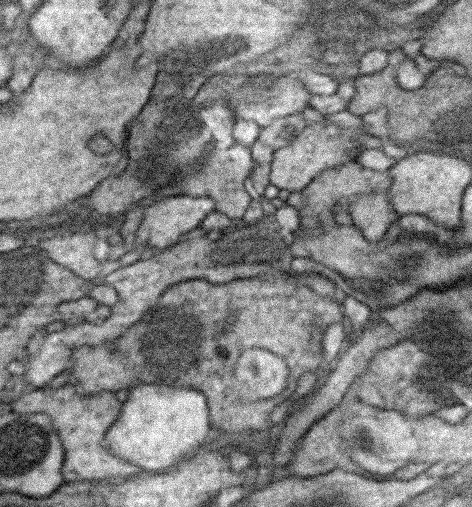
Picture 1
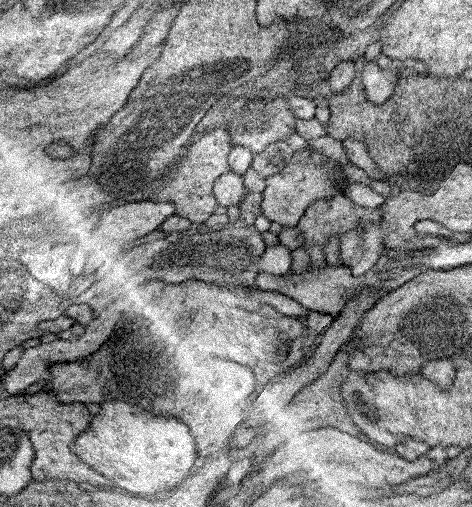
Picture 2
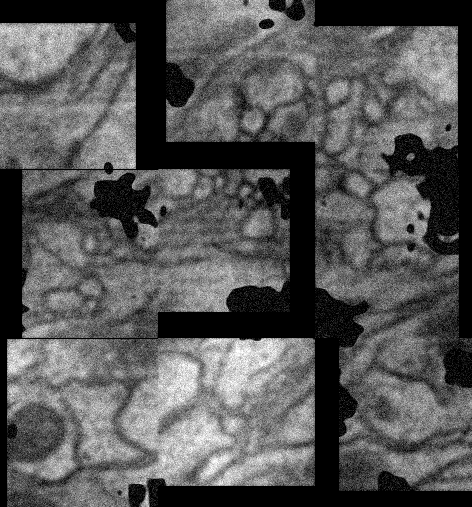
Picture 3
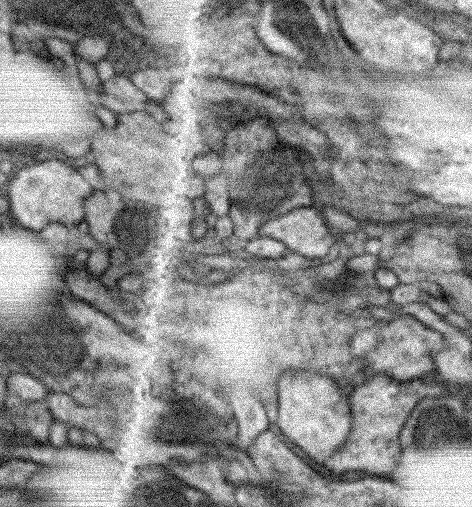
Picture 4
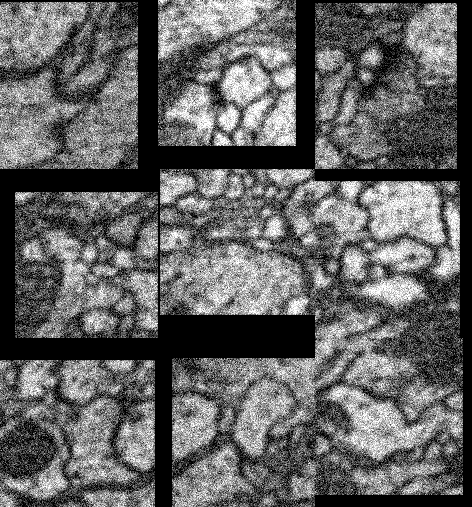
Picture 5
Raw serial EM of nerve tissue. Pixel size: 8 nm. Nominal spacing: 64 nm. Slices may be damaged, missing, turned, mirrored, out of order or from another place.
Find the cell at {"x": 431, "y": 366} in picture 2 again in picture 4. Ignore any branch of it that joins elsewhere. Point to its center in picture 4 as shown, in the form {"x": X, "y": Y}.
{"x": 24, "y": 387}

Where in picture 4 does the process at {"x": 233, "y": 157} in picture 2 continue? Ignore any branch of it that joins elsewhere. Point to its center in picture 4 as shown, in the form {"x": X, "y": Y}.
{"x": 208, "y": 165}

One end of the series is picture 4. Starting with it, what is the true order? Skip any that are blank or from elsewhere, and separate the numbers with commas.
4, 5, 3, 1, 2

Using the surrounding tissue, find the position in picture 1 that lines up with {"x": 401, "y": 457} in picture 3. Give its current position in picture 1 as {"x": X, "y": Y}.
{"x": 375, "y": 488}

